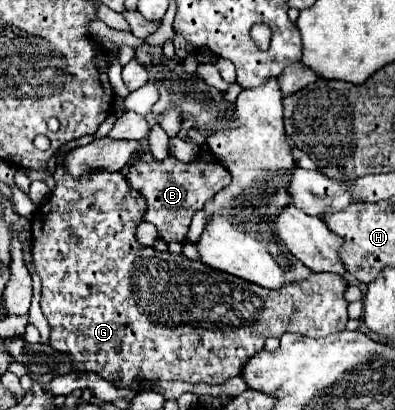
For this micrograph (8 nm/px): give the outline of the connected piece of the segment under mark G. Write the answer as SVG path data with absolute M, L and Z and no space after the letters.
M62 150L56 154L56 172L52 174L56 180L54 190L50 192L50 198L42 210L38 210L36 218L32 216L32 254L34 254L34 266L36 274L42 280L42 298L40 308L50 324L50 346L72 354L72 362L76 370L80 372L98 372L106 380L116 380L120 386L130 386L134 378L148 380L148 382L162 382L162 380L184 380L190 384L224 384L226 380L240 376L244 364L258 354L264 348L264 340L274 336L280 338L284 332L296 332L310 338L328 336L332 332L340 332L346 328L348 322L348 302L344 300L344 290L348 282L338 274L312 274L302 284L290 284L280 290L268 290L262 286L256 286L252 282L244 282L242 278L236 278L232 274L224 274L220 270L214 270L202 262L188 260L184 254L172 254L172 252L158 252L156 248L140 246L136 240L136 228L144 222L146 212L146 200L140 196L140 192L132 190L126 176L122 172L88 172L88 176L80 176L80 180L68 176L68 170L64 168L64 156L68 150Z

